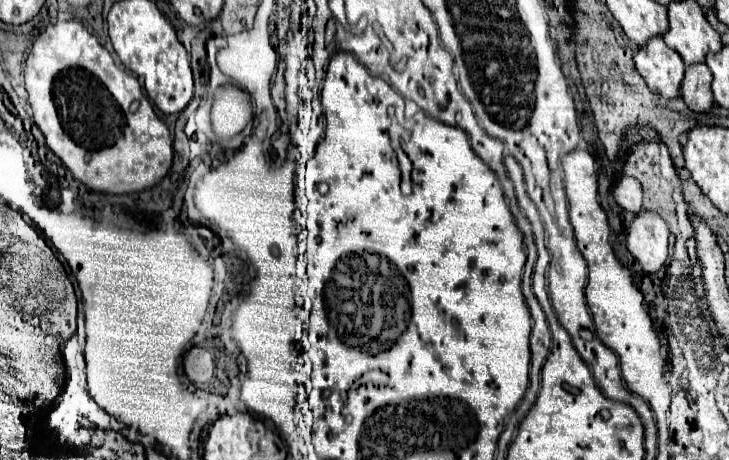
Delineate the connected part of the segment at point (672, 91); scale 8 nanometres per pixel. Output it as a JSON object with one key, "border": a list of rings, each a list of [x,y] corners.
{"border":[[[655,38],[647,48],[641,48],[635,54],[635,66],[651,92],[665,100],[679,96],[685,64],[681,56],[663,42],[663,38]]]}

